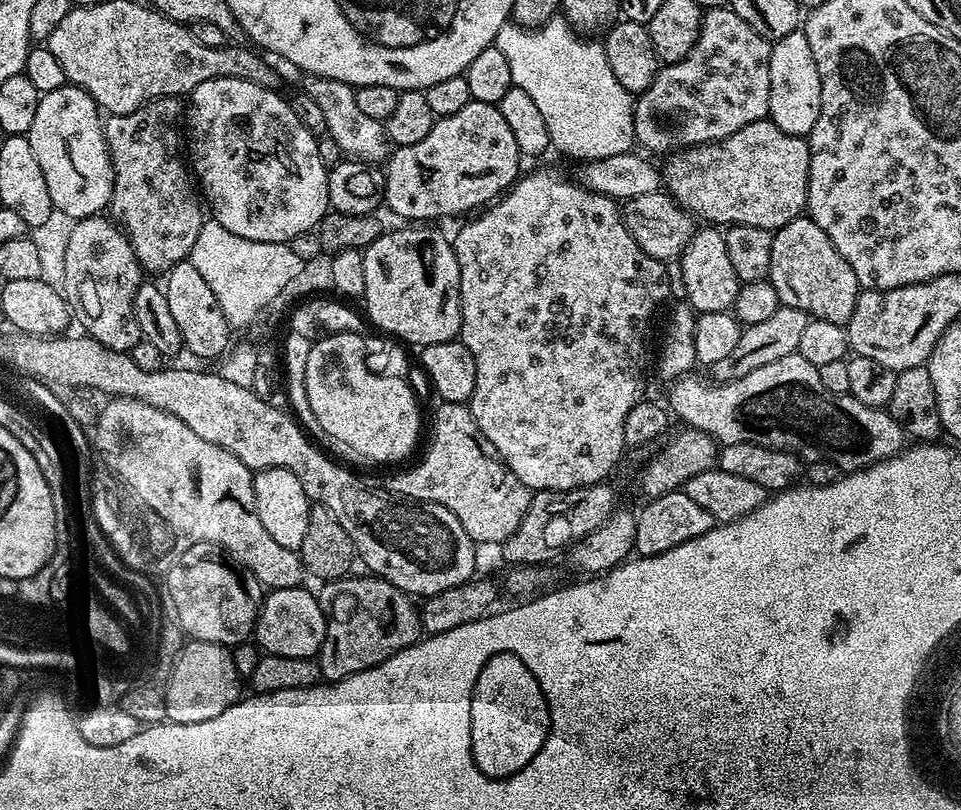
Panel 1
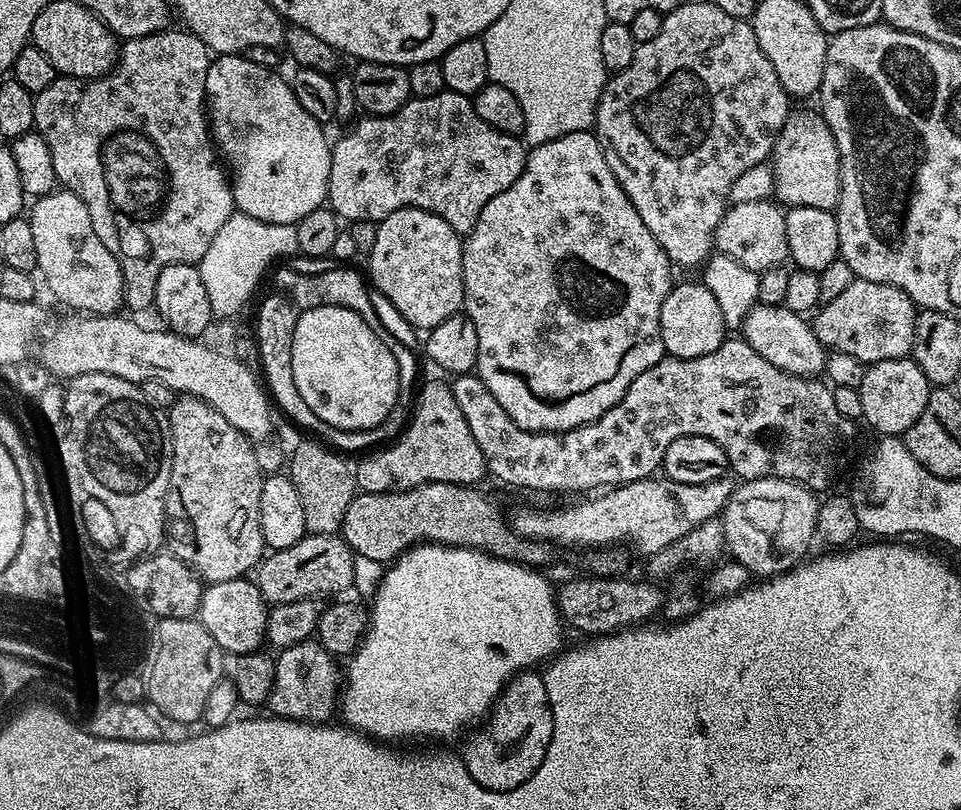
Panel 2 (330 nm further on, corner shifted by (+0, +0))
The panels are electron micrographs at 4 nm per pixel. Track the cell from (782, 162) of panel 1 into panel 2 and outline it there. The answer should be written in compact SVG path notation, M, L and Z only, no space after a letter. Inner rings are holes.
M804 108L801 112L789 111L788 121L778 134L770 157L774 174L775 199L788 208L814 206L832 212L840 197L840 155L819 111Z

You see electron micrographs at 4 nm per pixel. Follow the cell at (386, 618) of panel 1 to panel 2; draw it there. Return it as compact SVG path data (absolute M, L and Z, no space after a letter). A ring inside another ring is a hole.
M315 639L283 649L275 657L274 686L266 708L281 720L304 720L308 724L322 724L333 719L342 695L342 668L334 657Z

